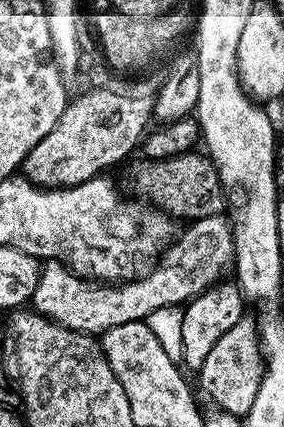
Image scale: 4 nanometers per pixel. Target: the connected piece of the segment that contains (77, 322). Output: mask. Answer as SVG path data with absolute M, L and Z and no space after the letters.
M227 216L203 217L191 222L187 228L181 237L179 234L163 250L158 264L134 281L97 283L78 276L55 259L49 260L40 270L38 287L32 292L31 308L41 317L56 321L67 329L102 335L110 327L144 321L159 309L172 305L183 306L217 284L227 269L229 272L234 261L234 238Z

